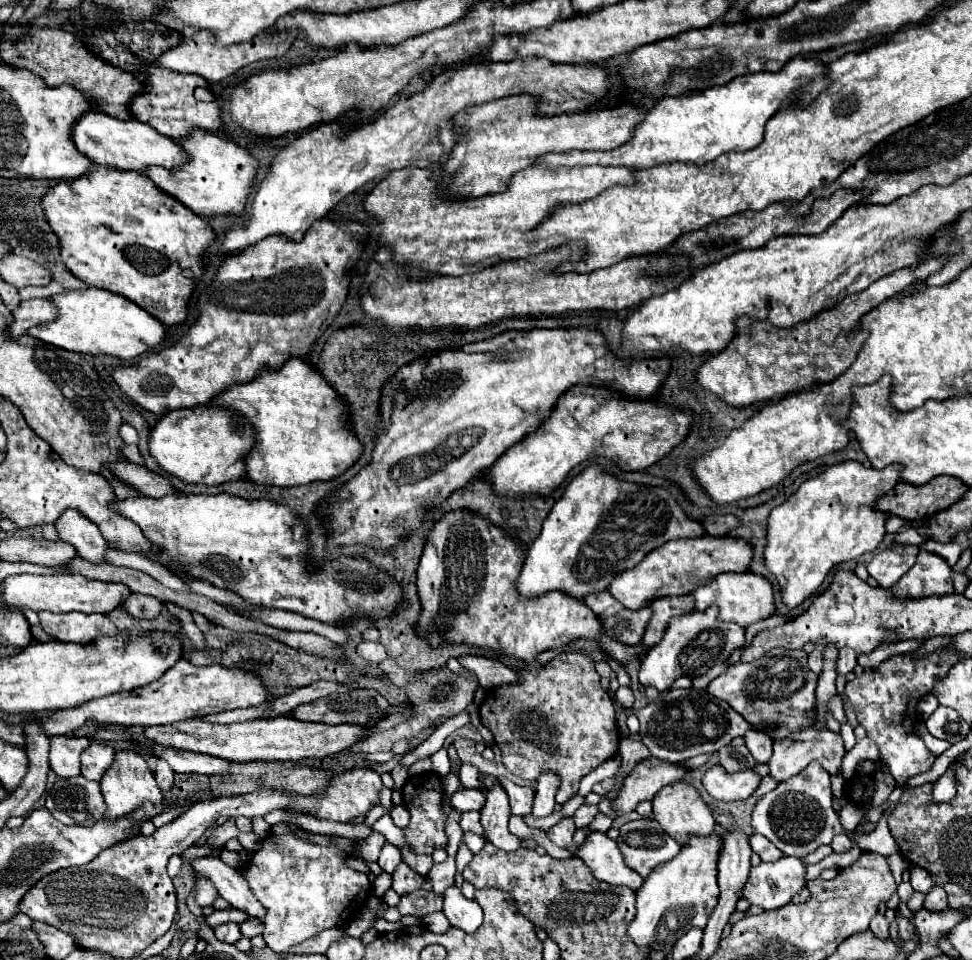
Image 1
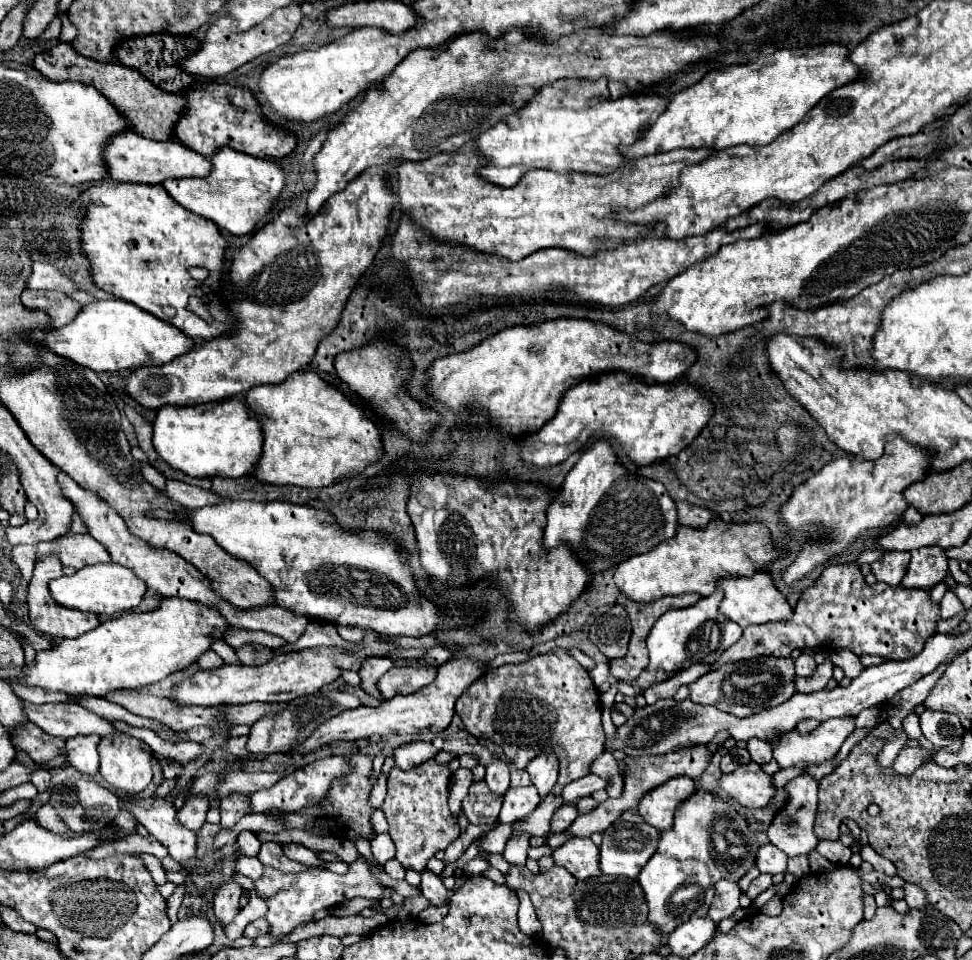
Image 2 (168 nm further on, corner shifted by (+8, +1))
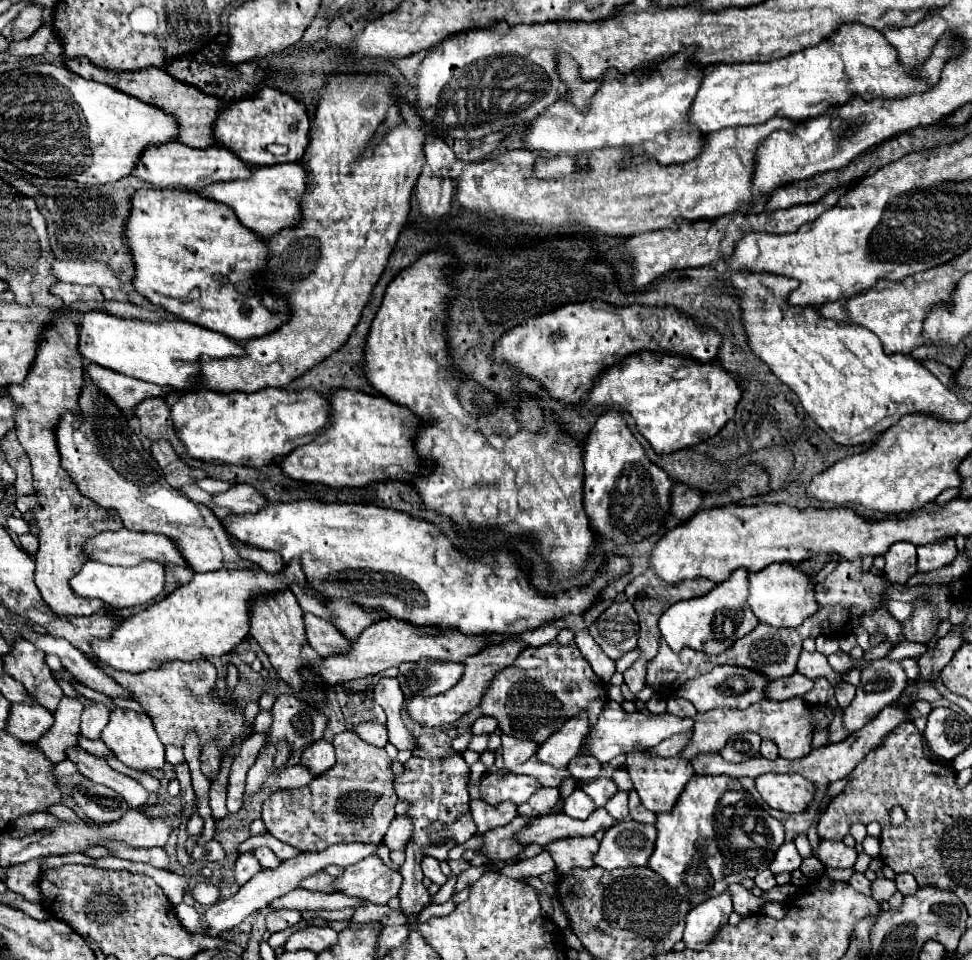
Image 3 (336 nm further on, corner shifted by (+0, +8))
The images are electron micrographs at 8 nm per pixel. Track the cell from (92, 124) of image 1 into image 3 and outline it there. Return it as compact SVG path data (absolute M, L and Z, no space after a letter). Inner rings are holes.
M167 142L165 146L153 146L145 150L133 174L137 178L151 182L155 188L181 188L181 190L195 192L215 182L247 180L251 176L251 166L243 162L237 154L233 154L229 148L223 148L223 146L199 150L199 148L189 148L181 142Z

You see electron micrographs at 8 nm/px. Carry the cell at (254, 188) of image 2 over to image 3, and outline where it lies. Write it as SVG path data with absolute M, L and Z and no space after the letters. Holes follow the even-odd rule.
M277 164L269 168L253 166L249 180L235 180L227 184L219 182L209 186L207 190L199 190L199 194L231 206L243 226L261 234L263 238L271 238L281 230L299 226L297 222L301 222L301 198L307 190L305 182L307 170L303 168L303 164Z

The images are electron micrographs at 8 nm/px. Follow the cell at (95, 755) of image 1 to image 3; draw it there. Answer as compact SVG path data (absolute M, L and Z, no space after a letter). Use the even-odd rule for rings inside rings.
M91 702L89 706L85 706L85 710L81 714L81 734L85 738L97 740L101 736L101 730L109 722L109 712L111 710L105 704Z

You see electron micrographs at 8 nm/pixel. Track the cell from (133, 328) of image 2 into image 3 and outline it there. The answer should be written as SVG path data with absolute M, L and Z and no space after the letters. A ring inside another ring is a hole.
M89 312L83 316L83 326L79 328L79 350L87 360L101 364L103 368L115 370L119 374L153 382L157 386L169 386L175 390L189 390L193 378L199 372L201 356L209 358L231 358L243 356L245 350L239 342L223 336L219 332L177 322L137 322L125 318L113 318L105 312Z

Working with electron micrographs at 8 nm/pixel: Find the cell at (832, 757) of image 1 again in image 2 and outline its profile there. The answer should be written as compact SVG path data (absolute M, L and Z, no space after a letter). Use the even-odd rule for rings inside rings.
M827 719L825 723L821 723L815 731L801 735L797 729L783 733L779 743L773 747L773 759L779 763L779 769L787 769L787 767L797 767L801 763L805 765L819 765L825 761L831 761L839 747L843 745L843 741L855 731L855 719L849 721L841 721L841 719Z

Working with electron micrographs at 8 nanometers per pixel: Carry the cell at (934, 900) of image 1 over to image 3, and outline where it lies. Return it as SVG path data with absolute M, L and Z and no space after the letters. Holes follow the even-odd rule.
M897 874L895 884L897 884L897 890L899 890L903 896L915 894L917 888L919 888L917 882L915 882L915 878L913 878L913 874Z

